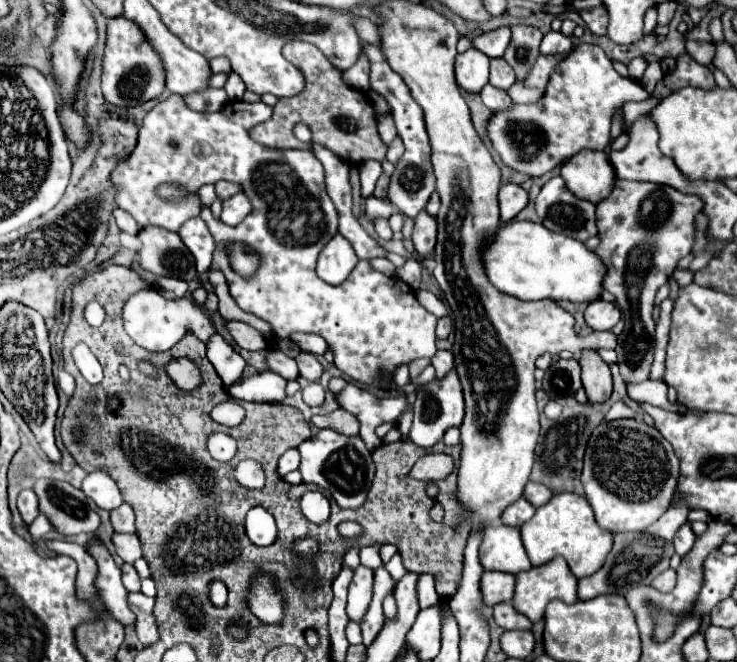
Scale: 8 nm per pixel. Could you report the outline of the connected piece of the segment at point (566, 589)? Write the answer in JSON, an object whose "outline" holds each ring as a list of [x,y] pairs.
{"outline":[[[556,557],[550,563],[544,563],[540,567],[532,567],[530,571],[522,571],[516,575],[516,591],[514,591],[512,605],[516,607],[516,611],[526,615],[532,623],[536,623],[544,617],[544,609],[552,599],[562,599],[564,603],[576,603],[578,601],[576,577],[562,557]]]}

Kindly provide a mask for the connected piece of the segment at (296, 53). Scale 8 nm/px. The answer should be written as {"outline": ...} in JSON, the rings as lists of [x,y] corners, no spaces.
{"outline":[[[288,41],[282,49],[282,55],[304,73],[306,89],[296,97],[278,99],[274,105],[274,115],[252,129],[252,139],[276,149],[304,149],[304,143],[296,143],[296,139],[292,139],[292,127],[296,123],[304,123],[312,131],[316,143],[324,143],[324,147],[334,151],[346,163],[358,165],[366,159],[382,161],[386,157],[386,145],[378,135],[376,113],[368,95],[348,87],[342,81],[340,71],[306,41]]]}

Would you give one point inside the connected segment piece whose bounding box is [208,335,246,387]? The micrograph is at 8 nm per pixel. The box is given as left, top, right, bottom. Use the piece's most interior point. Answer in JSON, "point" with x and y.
{"point":[229,365]}

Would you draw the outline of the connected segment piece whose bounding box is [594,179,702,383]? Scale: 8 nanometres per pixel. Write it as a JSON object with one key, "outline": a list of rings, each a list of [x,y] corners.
{"outline":[[[618,179],[612,193],[596,205],[596,225],[600,243],[594,253],[606,265],[602,287],[616,297],[622,311],[624,331],[618,335],[618,367],[624,381],[648,379],[654,343],[654,295],[670,279],[678,261],[692,251],[694,219],[702,209],[702,201],[694,195],[684,195],[668,185],[638,183]]]}

